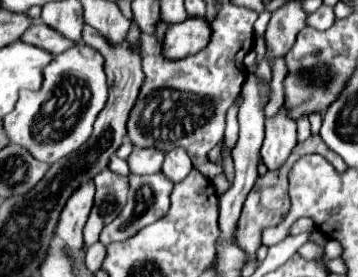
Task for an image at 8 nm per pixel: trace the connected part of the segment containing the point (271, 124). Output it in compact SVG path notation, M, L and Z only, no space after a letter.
M280 108L274 118L266 118L264 142L260 156L268 168L280 168L296 146L296 122L286 108Z

